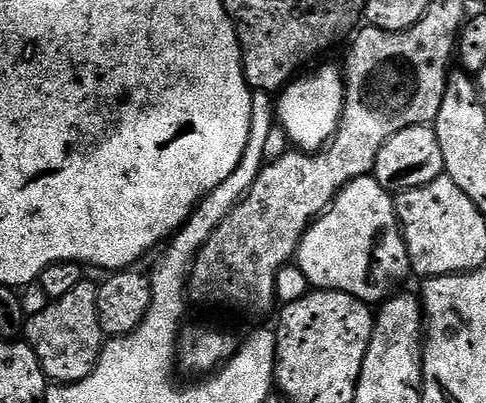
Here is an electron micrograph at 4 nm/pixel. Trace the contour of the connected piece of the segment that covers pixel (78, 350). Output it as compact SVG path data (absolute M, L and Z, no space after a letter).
M84 278L64 298L50 300L47 308L31 315L24 324L24 340L36 354L47 381L75 384L92 374L102 353L104 333L98 321L98 289L90 278Z

